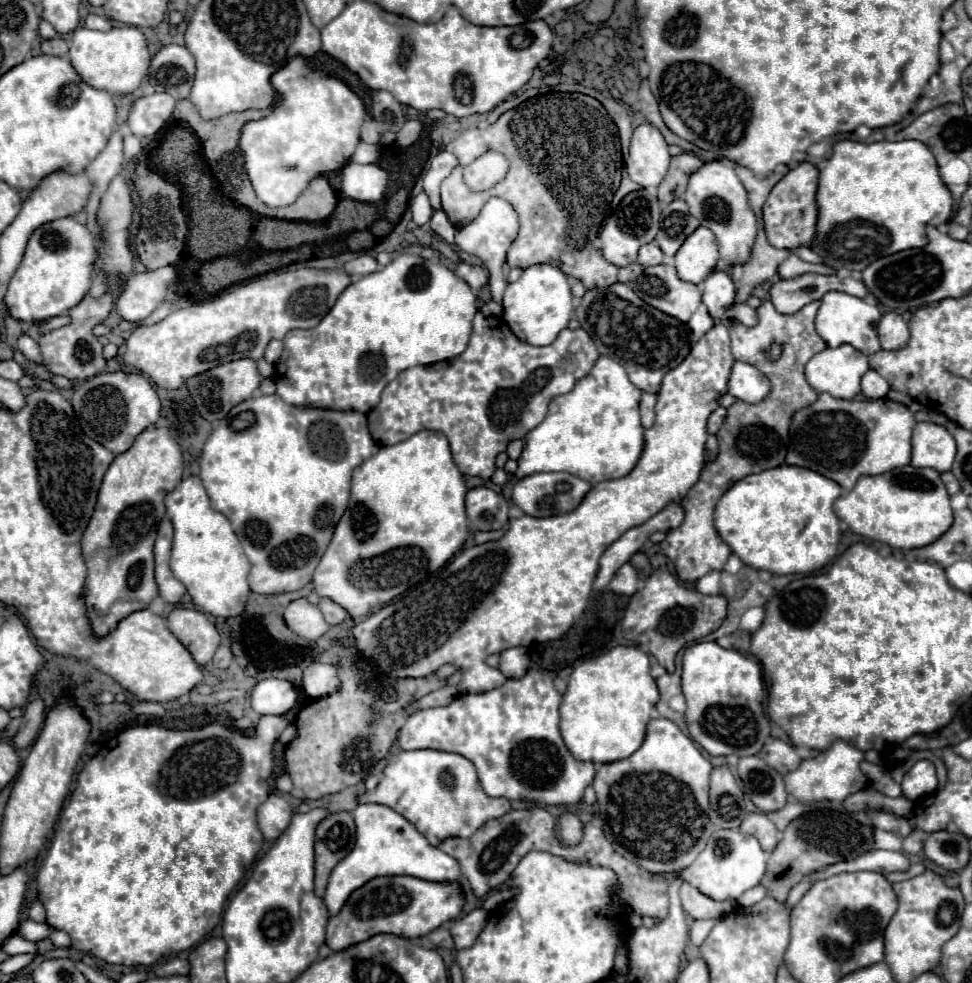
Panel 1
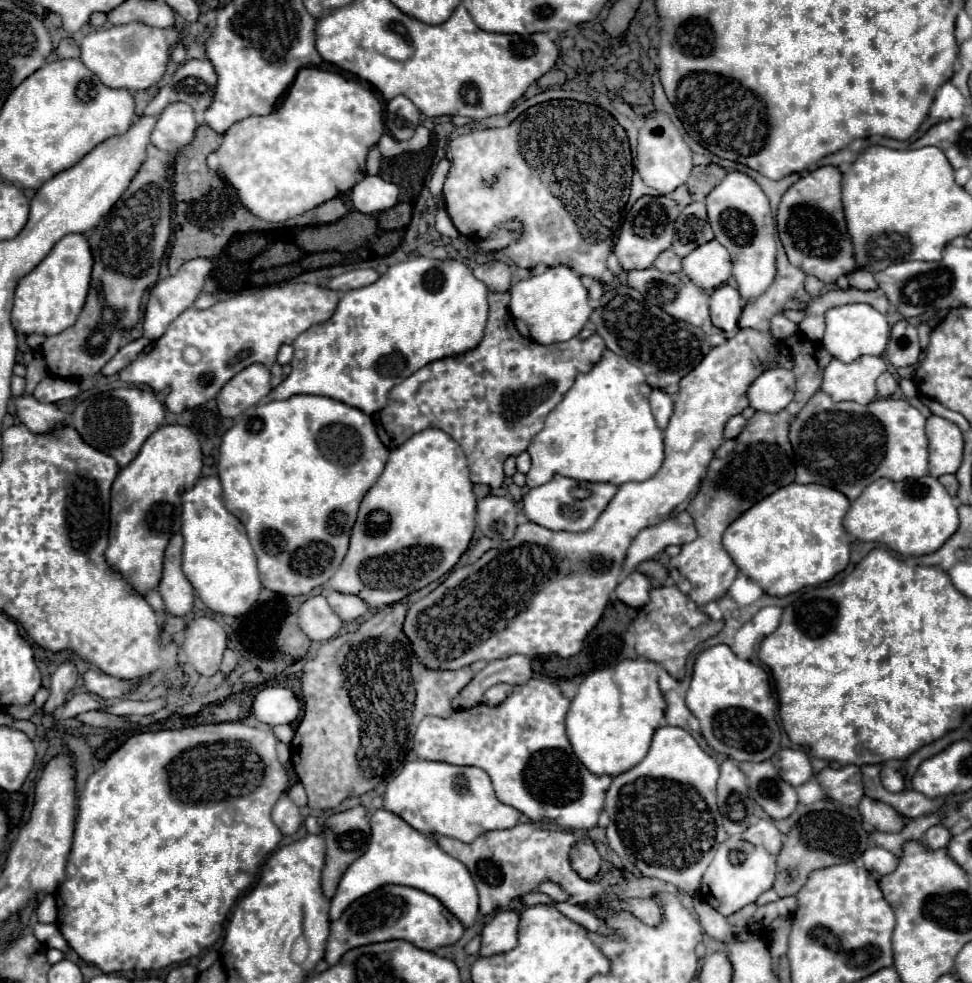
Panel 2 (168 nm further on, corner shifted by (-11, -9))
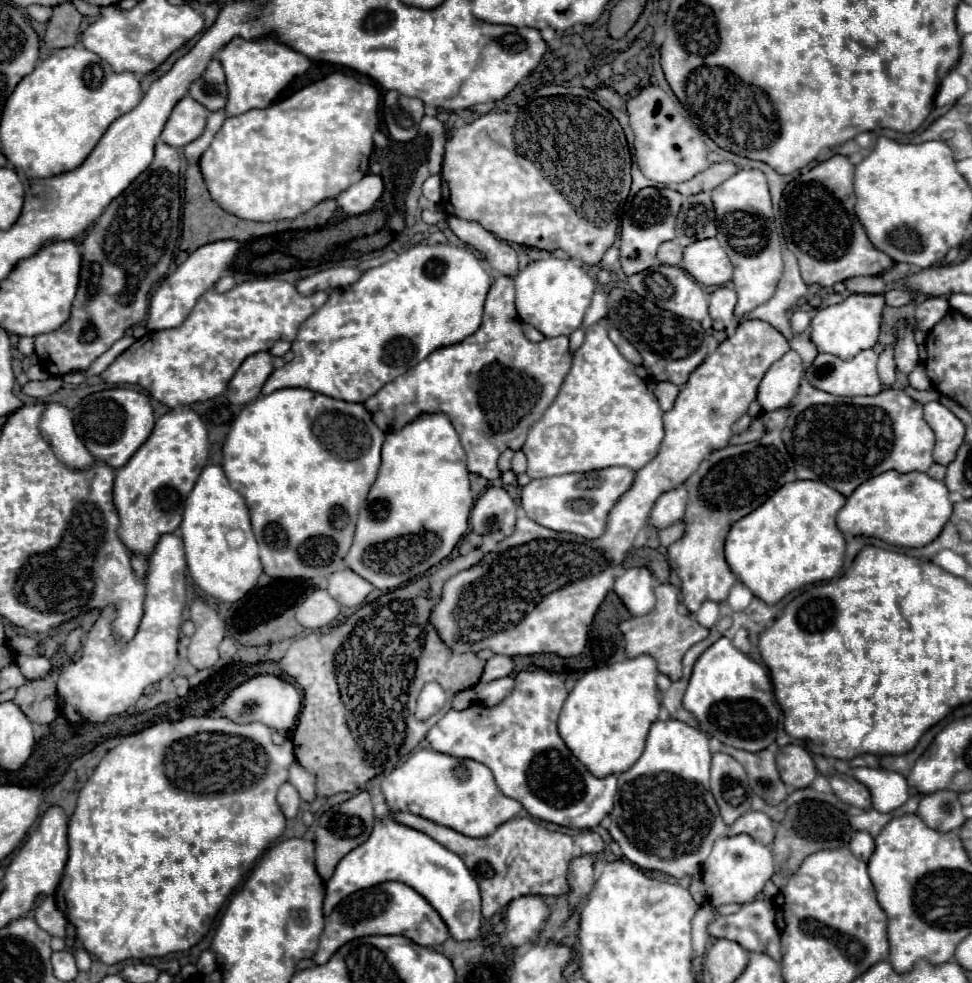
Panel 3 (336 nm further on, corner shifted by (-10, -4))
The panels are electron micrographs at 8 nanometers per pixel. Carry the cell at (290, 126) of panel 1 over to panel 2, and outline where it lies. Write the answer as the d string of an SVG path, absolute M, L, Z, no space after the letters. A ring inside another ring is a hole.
M305 67L273 113L231 125L207 165L223 175L249 213L279 223L335 199L367 175L367 153L383 135L381 111L377 97L359 83Z

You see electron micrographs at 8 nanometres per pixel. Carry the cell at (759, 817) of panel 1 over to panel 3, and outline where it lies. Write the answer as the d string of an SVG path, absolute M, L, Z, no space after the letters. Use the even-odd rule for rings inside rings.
M748 812L746 816L742 816L742 820L738 820L738 824L732 826L730 834L748 834L754 840L762 842L762 844L772 844L774 840L774 822L764 814L764 812Z

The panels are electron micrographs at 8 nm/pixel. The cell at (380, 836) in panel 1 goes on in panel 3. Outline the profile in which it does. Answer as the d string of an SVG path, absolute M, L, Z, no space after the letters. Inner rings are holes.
M392 816L376 820L370 838L340 860L334 876L326 882L324 914L328 916L334 906L352 892L388 880L404 882L422 894L442 916L452 938L472 940L480 934L480 892L462 858L432 840L428 834L404 826Z

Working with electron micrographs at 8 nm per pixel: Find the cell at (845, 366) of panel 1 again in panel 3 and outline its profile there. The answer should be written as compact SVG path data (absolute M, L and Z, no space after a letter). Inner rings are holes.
M862 350L852 360L840 360L834 354L818 354L810 384L834 396L876 396L882 392L876 362L878 354L874 350Z

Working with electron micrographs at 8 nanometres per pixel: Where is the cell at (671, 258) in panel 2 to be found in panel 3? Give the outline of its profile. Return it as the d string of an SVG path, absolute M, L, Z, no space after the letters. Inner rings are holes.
M664 242L658 248L658 262L660 264L668 264L668 266L678 266L682 260L682 246L678 246L676 242Z

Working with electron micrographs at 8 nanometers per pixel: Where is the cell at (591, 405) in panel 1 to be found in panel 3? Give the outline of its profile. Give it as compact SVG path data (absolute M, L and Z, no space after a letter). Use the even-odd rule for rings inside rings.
M598 322L596 326L586 328L584 344L574 352L572 368L564 378L556 400L550 404L544 416L530 426L528 440L522 446L528 458L526 474L530 478L546 478L568 472L602 470L610 466L624 466L636 472L644 468L650 460L654 460L654 456L658 454L660 442L664 438L662 414L664 412L660 410L654 396L654 380L644 368L630 364L618 352L618 348L608 338L608 324Z

